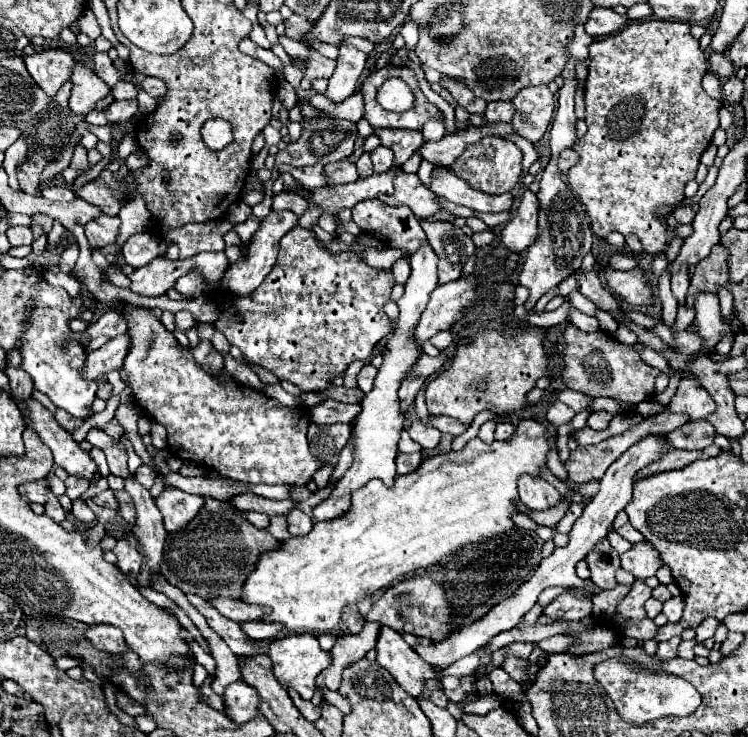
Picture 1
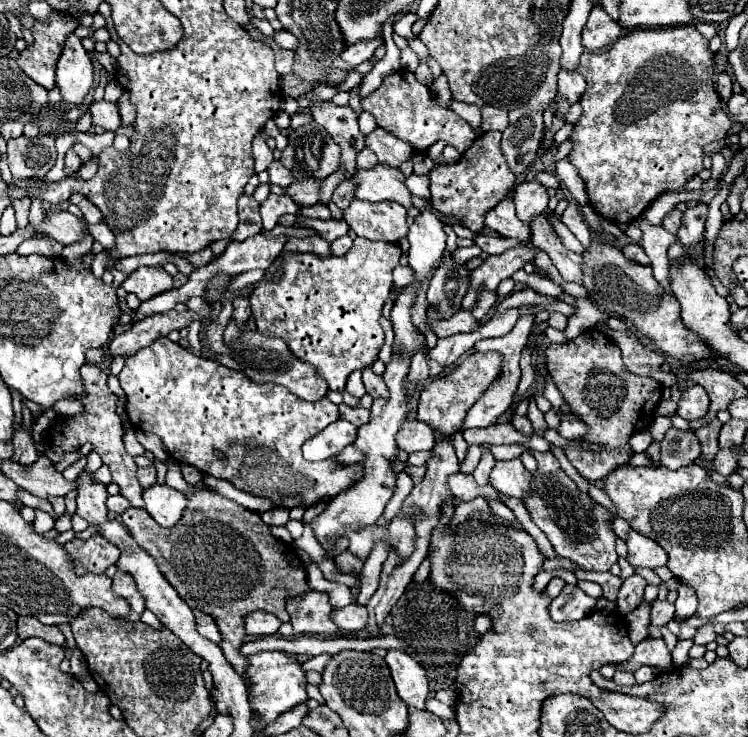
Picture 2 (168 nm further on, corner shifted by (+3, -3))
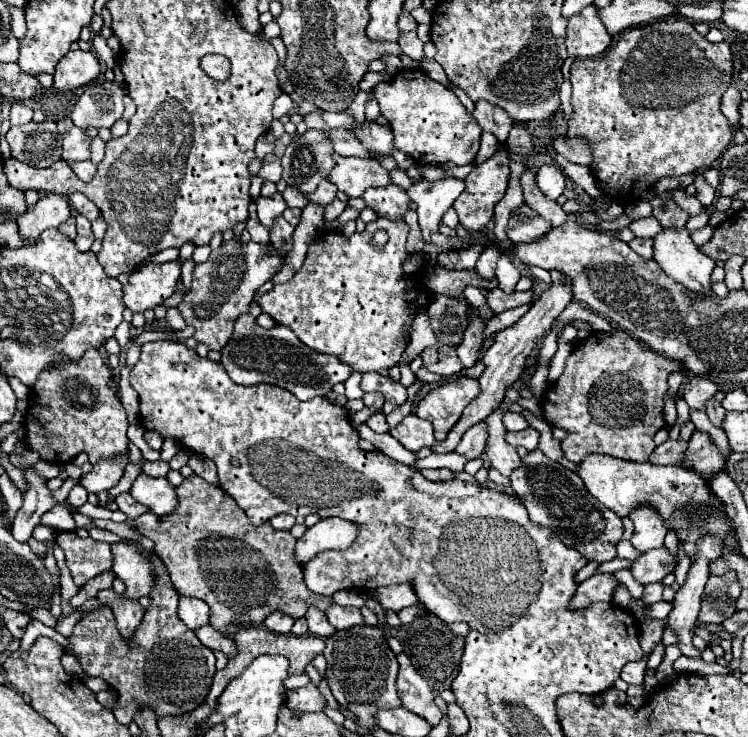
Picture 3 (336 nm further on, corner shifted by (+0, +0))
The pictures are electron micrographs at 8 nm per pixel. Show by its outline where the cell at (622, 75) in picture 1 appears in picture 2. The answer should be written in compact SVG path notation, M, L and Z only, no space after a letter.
M694 25L632 29L608 49L580 55L578 73L584 75L588 87L580 97L584 113L570 135L574 141L570 161L578 169L590 205L600 217L616 225L628 225L662 193L684 191L686 183L704 169L704 147L724 139L732 127L722 99L714 89L712 67L714 59L708 49L708 39L704 39Z

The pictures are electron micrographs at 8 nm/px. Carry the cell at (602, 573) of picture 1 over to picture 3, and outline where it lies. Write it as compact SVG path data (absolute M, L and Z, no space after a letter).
M533 450L521 460L521 466L511 472L509 480L535 524L555 530L567 546L577 548L587 560L609 562L617 556L615 546L623 536L621 518L609 508L601 508L599 500L587 492L583 480L575 476L575 472L549 460L541 450Z

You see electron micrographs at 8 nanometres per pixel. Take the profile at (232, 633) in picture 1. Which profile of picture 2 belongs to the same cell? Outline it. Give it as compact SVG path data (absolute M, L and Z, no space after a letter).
M194 611L194 615L196 615L196 623L198 623L200 635L204 635L206 639L210 639L210 641L214 641L216 645L220 645L222 635L220 635L220 631L218 631L218 627L216 627L216 621L214 621L210 615L204 615L202 611Z

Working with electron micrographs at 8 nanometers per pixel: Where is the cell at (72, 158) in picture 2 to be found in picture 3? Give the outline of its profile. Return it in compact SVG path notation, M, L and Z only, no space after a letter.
M73 126L63 134L61 158L63 160L87 160L91 156L89 144L91 144L91 138L81 128Z

